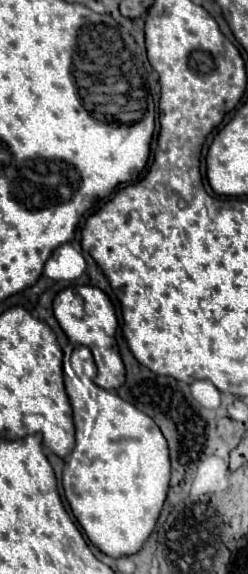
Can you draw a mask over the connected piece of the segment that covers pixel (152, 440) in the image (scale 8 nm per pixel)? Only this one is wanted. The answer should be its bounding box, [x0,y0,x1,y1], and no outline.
[65,373,169,557]

